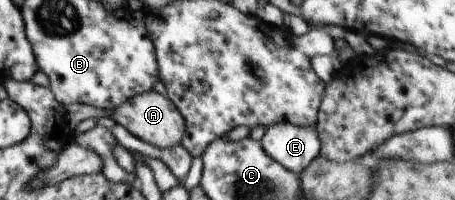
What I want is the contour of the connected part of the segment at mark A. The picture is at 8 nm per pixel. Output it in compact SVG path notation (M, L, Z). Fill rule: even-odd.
M154 90L135 95L132 99L120 105L118 109L114 109L114 111L100 108L96 109L96 107L85 105L84 103L72 103L66 106L66 115L68 115L68 121L72 123L72 131L85 119L109 117L113 119L115 123L128 129L134 137L138 137L138 139L143 139L146 143L150 143L153 150L156 151L159 148L172 147L180 144L185 129L185 119L176 108L176 105L174 105L168 97Z

